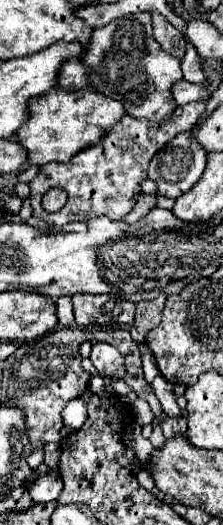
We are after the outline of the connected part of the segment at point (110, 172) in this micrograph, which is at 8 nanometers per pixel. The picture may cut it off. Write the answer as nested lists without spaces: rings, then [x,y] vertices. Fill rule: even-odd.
[[[207,101],[179,105],[165,123],[153,127],[149,127],[149,121],[125,115],[121,121],[111,125],[111,129],[107,129],[99,145],[89,145],[67,163],[43,165],[37,177],[29,183],[29,203],[33,207],[35,217],[45,219],[47,223],[51,221],[57,227],[63,227],[71,221],[85,221],[101,215],[115,221],[123,219],[135,207],[135,197],[141,195],[141,183],[147,179],[147,165],[151,157],[159,149],[163,149],[163,145],[167,145],[175,135],[189,131],[205,111],[205,105]],[[49,187],[61,187],[69,195],[67,205],[57,213],[47,213],[41,207],[41,197],[49,191]]]

